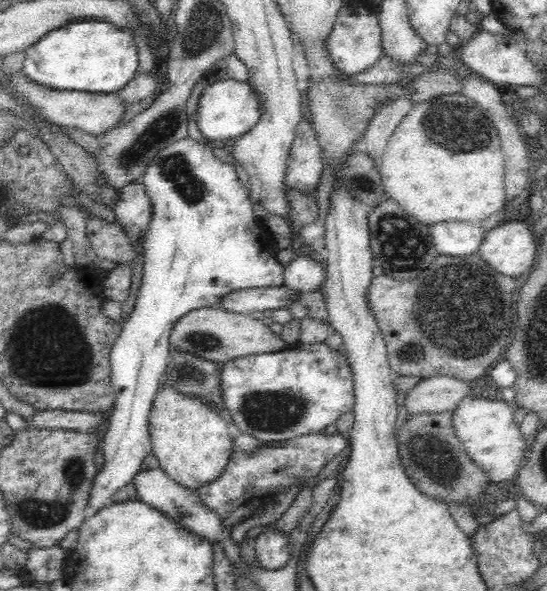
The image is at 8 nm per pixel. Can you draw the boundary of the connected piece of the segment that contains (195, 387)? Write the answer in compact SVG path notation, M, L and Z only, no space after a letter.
M170 351L173 363L162 382L177 388L187 397L199 397L209 401L220 414L227 416L220 392L220 363L201 359L191 353Z

